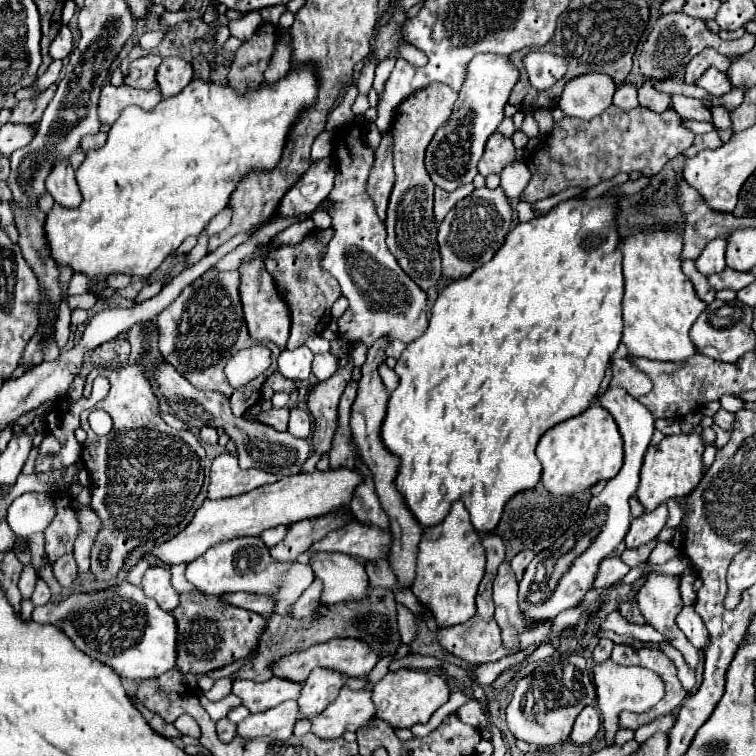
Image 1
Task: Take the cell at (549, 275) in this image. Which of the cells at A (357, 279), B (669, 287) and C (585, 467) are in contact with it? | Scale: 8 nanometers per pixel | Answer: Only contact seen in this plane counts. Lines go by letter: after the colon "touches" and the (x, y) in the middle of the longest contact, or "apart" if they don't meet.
A: touches (421, 334)
B: touches (623, 289)
C: touches (546, 431)

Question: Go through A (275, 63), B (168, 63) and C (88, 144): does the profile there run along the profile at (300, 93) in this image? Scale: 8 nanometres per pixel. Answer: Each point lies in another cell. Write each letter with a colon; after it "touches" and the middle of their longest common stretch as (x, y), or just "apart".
A: touches (280, 77)
B: touches (180, 91)
C: touches (100, 147)

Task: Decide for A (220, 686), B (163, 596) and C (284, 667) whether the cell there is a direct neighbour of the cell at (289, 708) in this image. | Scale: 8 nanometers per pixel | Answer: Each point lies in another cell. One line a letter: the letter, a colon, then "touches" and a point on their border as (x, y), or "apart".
A: apart
B: apart
C: apart

